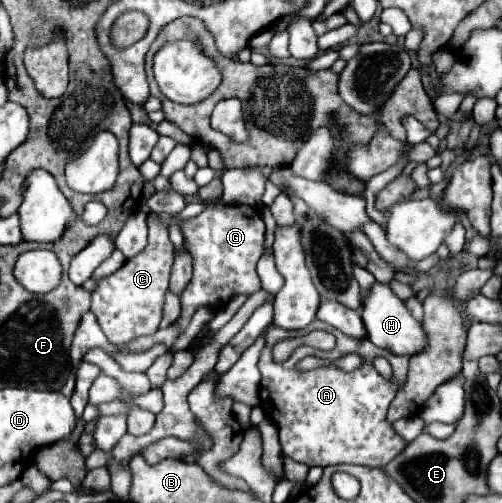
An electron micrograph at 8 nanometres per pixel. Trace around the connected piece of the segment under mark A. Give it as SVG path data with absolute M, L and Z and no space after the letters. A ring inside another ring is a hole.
M314 320L306 332L326 330L336 336L336 348L330 352L320 352L316 348L300 346L284 364L276 364L272 360L272 346L280 340L294 338L298 332L284 332L284 328L272 328L266 334L266 346L262 350L258 368L262 372L260 384L260 402L266 404L266 412L274 410L274 422L280 430L280 446L282 452L308 466L330 466L330 464L362 464L370 468L384 468L390 460L394 460L404 448L406 442L396 434L392 424L386 420L386 412L396 392L404 386L408 372L408 356L394 356L388 350L376 348L368 338L356 340L340 330ZM358 352L364 358L374 358L380 354L388 354L388 362L392 364L392 378L384 380L372 364L364 364L354 372L342 372L334 366L318 368L312 372L298 372L296 362L304 356L320 356L320 358L340 358L344 354Z

